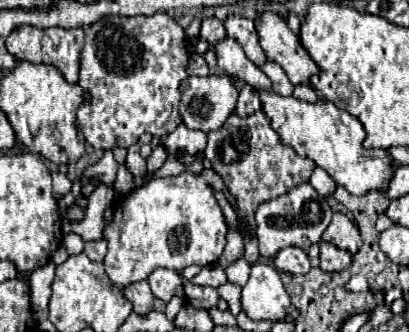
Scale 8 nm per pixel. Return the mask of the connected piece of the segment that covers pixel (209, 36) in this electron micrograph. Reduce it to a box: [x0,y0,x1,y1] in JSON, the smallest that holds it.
[200,17,226,45]

